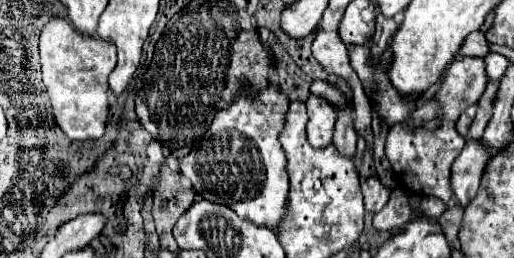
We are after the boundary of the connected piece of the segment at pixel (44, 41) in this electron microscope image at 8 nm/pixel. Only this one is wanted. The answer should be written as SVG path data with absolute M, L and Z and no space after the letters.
M54 17L40 33L40 63L56 123L68 139L102 137L108 121L108 75L116 67L114 43L98 35L82 35L68 19Z

